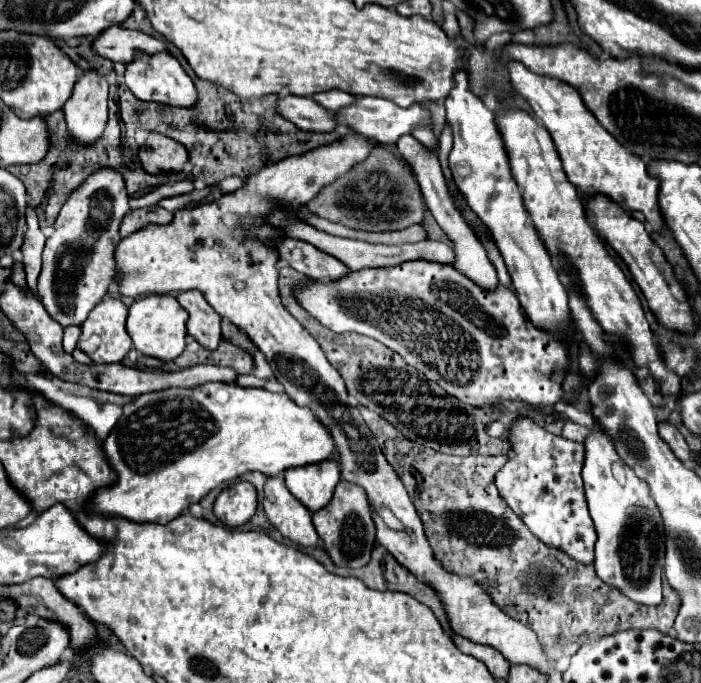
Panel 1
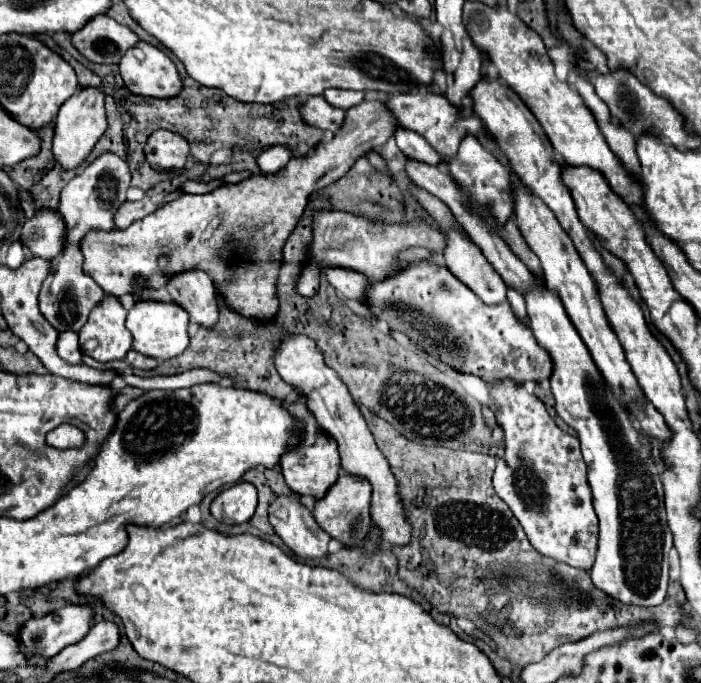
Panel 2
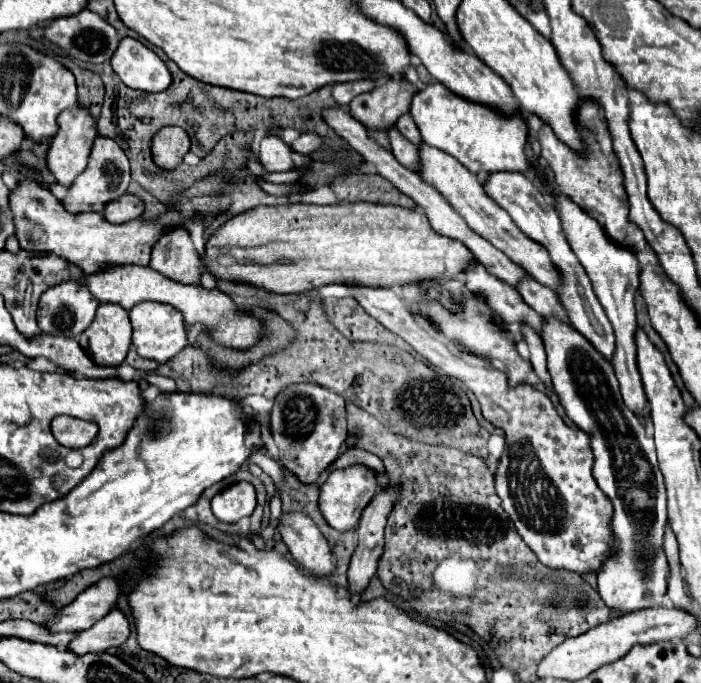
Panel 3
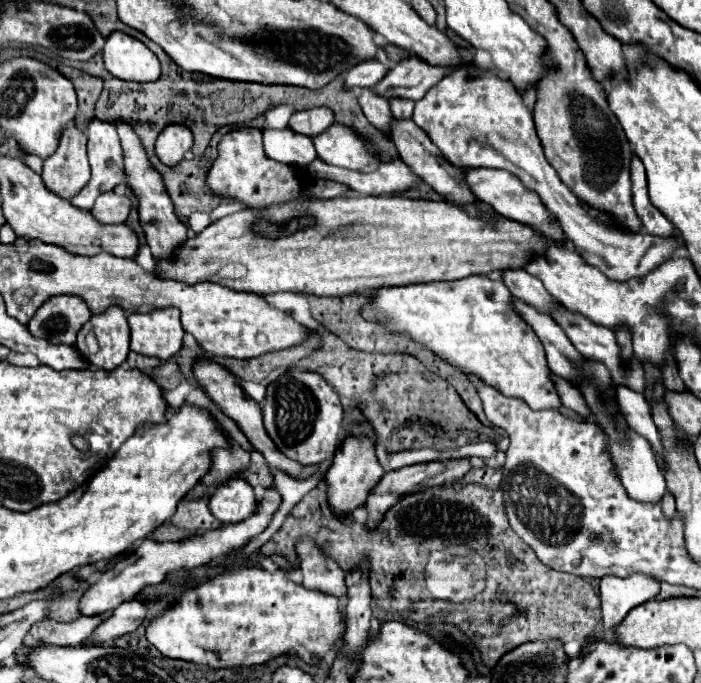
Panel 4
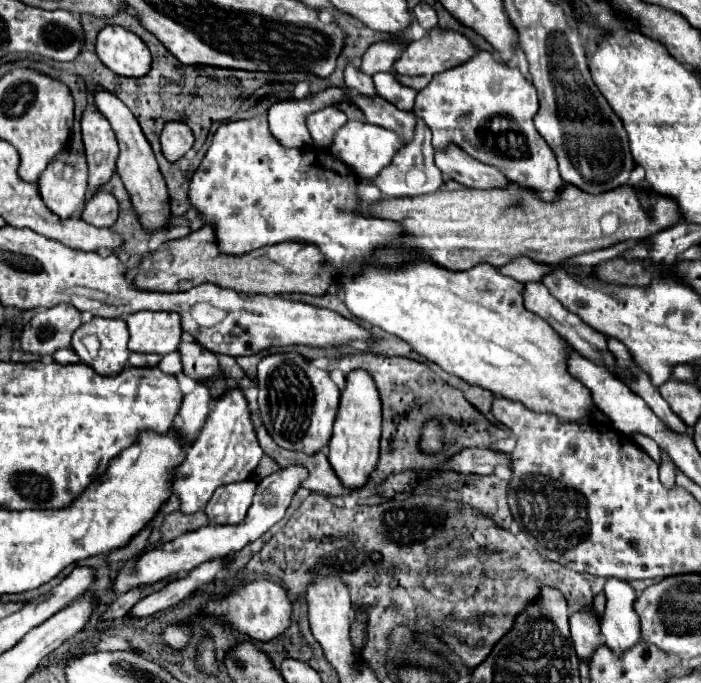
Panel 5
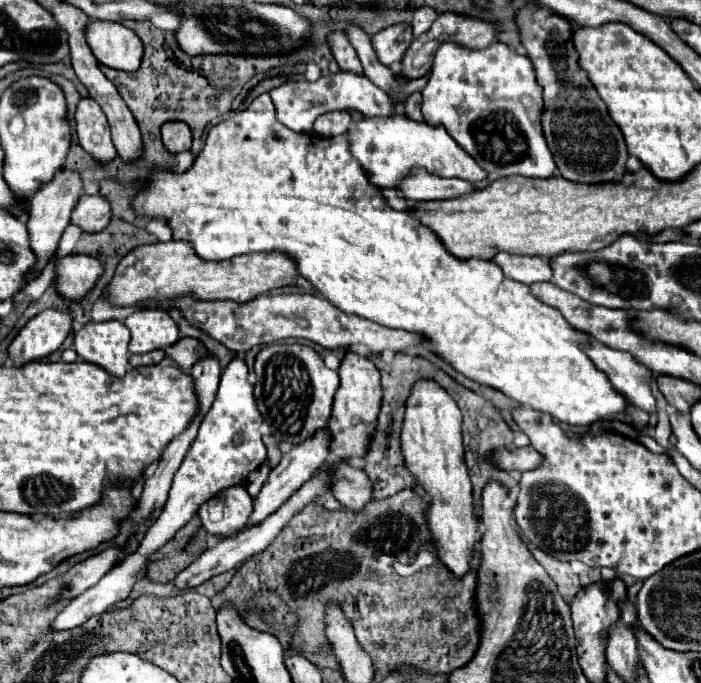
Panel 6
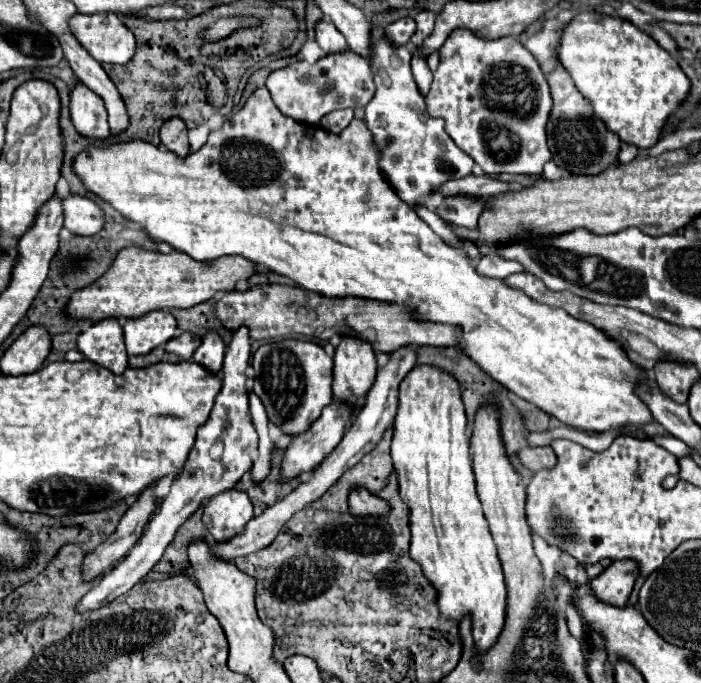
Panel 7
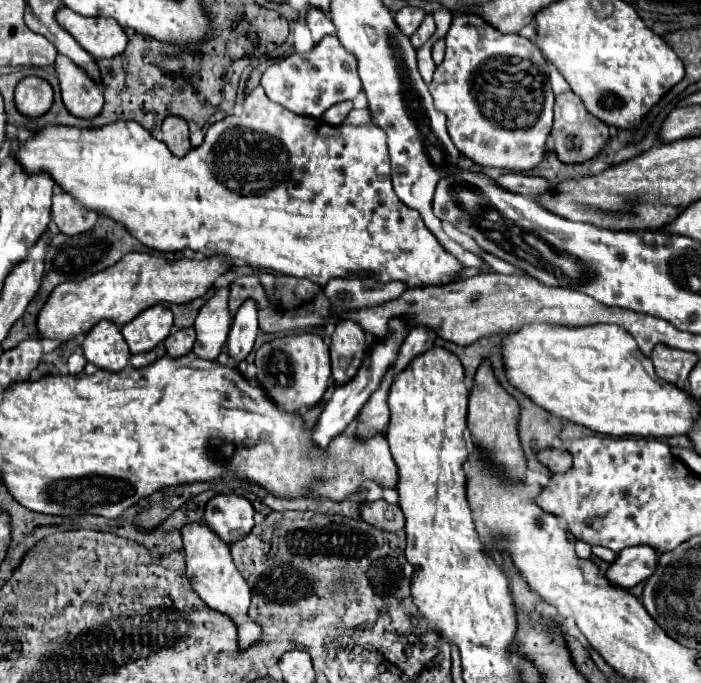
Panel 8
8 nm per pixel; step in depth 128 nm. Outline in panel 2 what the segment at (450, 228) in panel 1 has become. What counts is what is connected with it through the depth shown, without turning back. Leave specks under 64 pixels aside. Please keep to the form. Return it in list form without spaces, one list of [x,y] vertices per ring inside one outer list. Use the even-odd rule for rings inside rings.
[[[398,128],[396,130],[396,144],[398,148],[408,156],[408,158],[416,158],[422,162],[428,162],[432,166],[436,166],[440,162],[440,154],[418,134],[412,132],[408,128]],[[450,230],[448,232],[448,246],[444,250],[446,266],[450,272],[460,278],[484,304],[502,304],[506,302],[506,284],[496,276],[496,270],[480,248],[476,248],[472,242],[468,242],[460,232]]]

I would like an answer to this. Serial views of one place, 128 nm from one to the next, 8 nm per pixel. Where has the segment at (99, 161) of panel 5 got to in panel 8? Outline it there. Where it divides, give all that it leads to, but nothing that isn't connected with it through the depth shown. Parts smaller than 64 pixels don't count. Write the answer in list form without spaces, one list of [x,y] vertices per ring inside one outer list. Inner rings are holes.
[[[58,54],[54,62],[60,90],[62,90],[62,100],[68,112],[80,118],[94,118],[100,114],[104,106],[104,96],[98,84],[68,56]]]

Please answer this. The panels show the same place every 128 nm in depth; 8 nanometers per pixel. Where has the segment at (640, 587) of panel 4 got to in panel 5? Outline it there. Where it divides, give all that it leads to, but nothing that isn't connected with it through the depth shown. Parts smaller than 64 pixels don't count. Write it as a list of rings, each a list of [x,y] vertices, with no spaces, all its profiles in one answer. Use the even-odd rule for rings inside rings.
[[[608,578],[604,592],[606,610],[600,628],[606,646],[618,656],[640,640],[640,618],[634,610],[636,592],[618,578]]]

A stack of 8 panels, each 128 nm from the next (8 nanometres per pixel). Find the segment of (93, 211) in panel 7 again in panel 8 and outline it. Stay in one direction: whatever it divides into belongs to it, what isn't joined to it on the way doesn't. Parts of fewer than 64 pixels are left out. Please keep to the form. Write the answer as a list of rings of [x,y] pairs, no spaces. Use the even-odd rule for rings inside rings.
[[[66,192],[54,194],[54,198],[52,198],[52,220],[62,234],[74,236],[74,234],[86,232],[94,226],[96,218],[98,218],[96,212],[84,208],[82,204],[72,200],[72,196],[68,196]]]

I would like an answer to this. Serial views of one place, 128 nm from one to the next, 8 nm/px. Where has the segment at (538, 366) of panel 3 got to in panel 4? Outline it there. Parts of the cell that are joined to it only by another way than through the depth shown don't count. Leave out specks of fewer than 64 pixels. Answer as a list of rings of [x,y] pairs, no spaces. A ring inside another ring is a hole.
[[[552,374],[552,380],[556,382],[556,388],[558,388],[558,394],[562,398],[562,404],[574,412],[578,412],[584,420],[592,420],[592,414],[588,412],[588,404],[584,404],[584,398],[582,394],[578,392],[578,388],[574,388],[572,384],[568,384],[568,380],[564,378],[558,378],[556,374]]]

